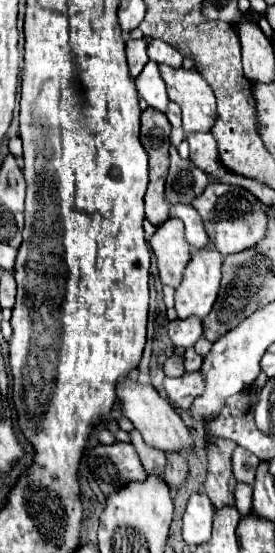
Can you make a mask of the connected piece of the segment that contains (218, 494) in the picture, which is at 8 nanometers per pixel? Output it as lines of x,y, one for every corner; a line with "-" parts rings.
207,434
207,478
203,486
217,510
235,504
233,490
237,480
231,472
231,456
235,446
237,444
233,440
209,438

